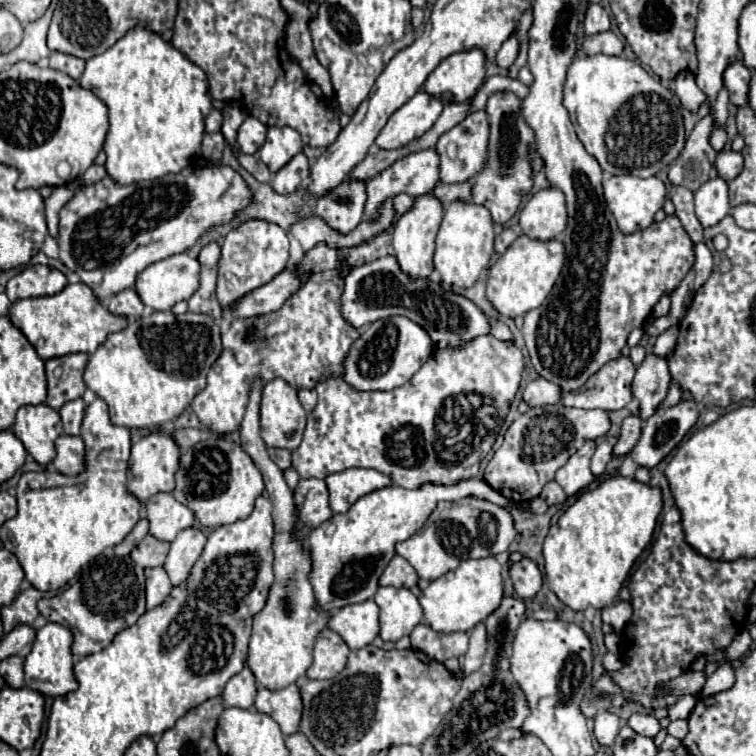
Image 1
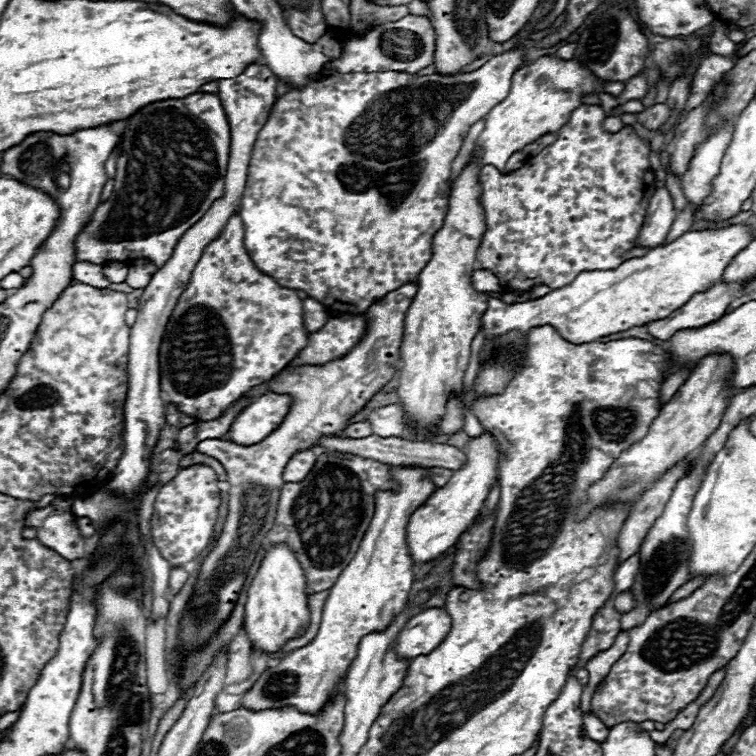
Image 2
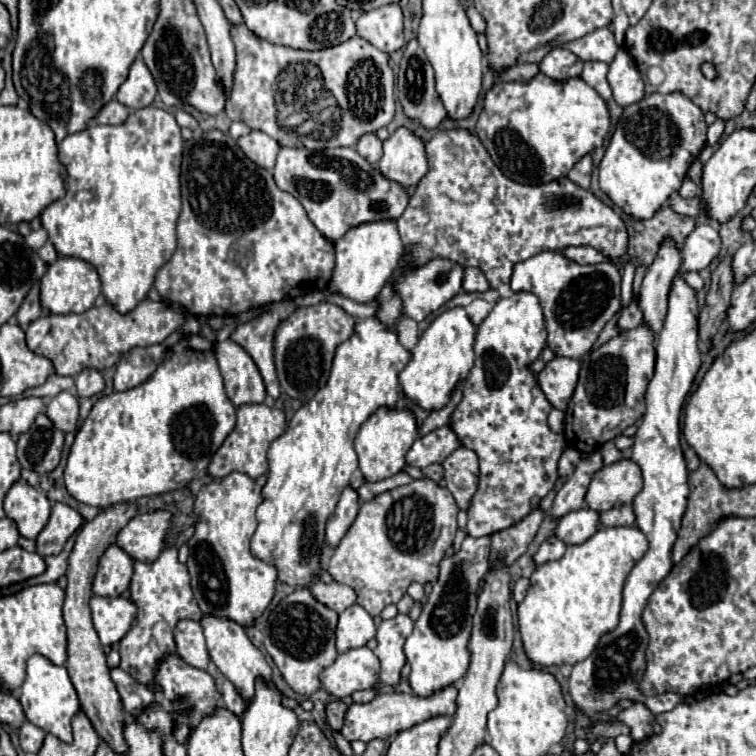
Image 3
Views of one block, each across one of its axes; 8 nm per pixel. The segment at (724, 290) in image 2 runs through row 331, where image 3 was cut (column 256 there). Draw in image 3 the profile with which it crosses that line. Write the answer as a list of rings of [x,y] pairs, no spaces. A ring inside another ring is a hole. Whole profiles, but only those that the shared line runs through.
[[[202,616],[200,624],[204,628],[204,636],[206,636],[206,644],[208,644],[208,652],[210,652],[212,662],[234,684],[236,692],[242,696],[242,700],[246,704],[250,704],[254,698],[256,678],[262,678],[266,684],[274,686],[272,684],[272,668],[268,666],[264,654],[250,642],[250,638],[242,626],[238,626],[230,620],[218,620],[214,616]]]

